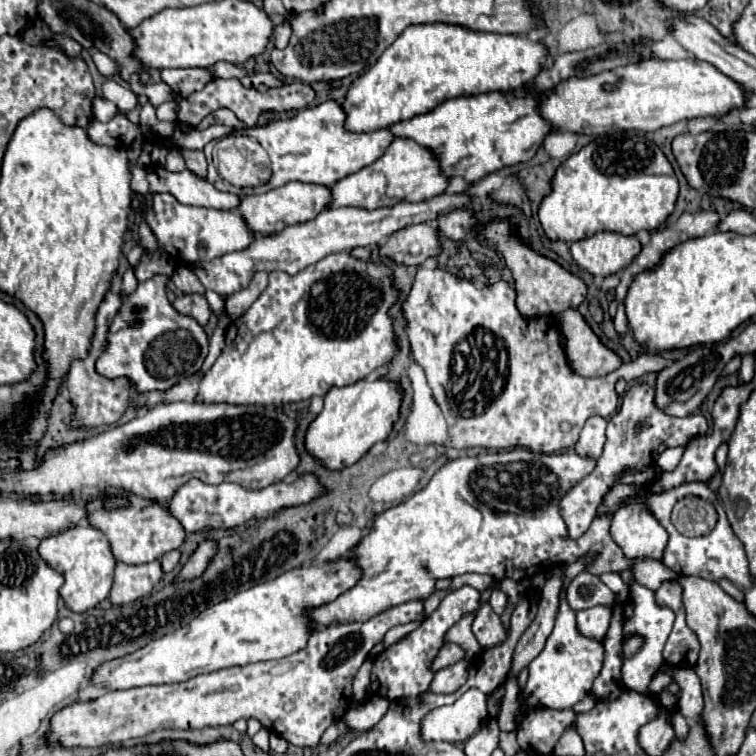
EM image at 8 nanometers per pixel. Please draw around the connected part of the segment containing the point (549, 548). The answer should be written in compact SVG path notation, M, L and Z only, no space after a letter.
M512 449L500 453L482 453L476 457L458 457L440 467L430 483L416 491L410 499L394 505L372 517L372 529L348 551L348 557L360 567L362 577L354 587L346 593L338 595L334 601L320 605L318 609L306 609L310 623L316 629L324 629L328 625L350 623L350 621L368 621L370 617L406 603L406 601L426 601L434 593L434 581L456 577L462 573L488 573L496 581L504 577L520 581L520 577L532 577L542 571L548 571L556 565L570 565L580 557L592 555L586 571L594 575L602 573L622 573L626 569L632 571L634 581L656 591L662 581L676 579L678 575L662 565L658 559L630 559L622 553L622 549L610 537L610 515L596 517L592 521L590 531L586 531L578 539L568 539L568 529L564 519L560 519L558 501L578 485L582 477L586 477L594 469L596 461L590 457L580 457L574 451L564 453L534 453L528 449Z

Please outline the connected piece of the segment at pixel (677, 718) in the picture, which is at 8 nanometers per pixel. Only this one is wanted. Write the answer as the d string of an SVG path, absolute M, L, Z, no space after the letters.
M674 711L674 715L672 715L672 725L674 725L674 731L676 731L676 739L684 741L684 729L688 729L688 723L678 711Z

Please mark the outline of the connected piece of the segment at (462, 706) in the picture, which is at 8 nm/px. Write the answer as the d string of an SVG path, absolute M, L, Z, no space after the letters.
M468 689L452 705L432 709L422 721L422 737L424 737L424 741L450 741L450 743L466 741L470 735L474 735L482 727L482 721L488 721L488 711L486 711L484 697L486 695L482 691Z

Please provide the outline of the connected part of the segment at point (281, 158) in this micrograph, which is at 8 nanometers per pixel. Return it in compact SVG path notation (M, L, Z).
M324 101L316 107L308 107L298 111L298 115L290 119L270 119L262 127L244 127L236 129L234 135L250 135L254 137L270 155L272 161L272 177L262 187L256 187L254 193L266 193L276 189L288 181L316 183L330 187L342 177L360 171L362 167L374 163L386 147L392 143L394 135L388 129L372 131L372 133L350 133L344 129L344 111L336 101Z

